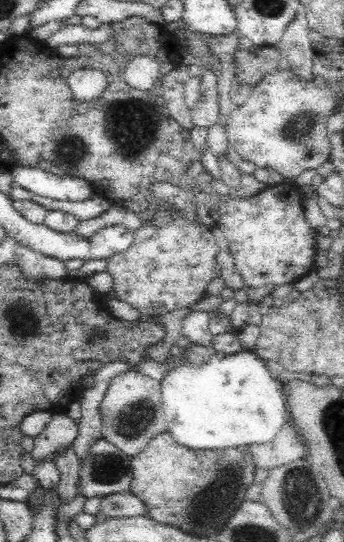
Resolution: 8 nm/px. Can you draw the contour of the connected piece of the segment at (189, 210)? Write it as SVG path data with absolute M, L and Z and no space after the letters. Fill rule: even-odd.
M154 183L152 193L168 203L172 222L164 228L154 228L147 223L138 228L132 246L108 258L105 271L112 277L117 300L128 303L140 313L159 317L204 301L208 284L220 277L215 259L220 250L216 245L216 231L195 222L194 210L199 198L193 192L172 184Z

